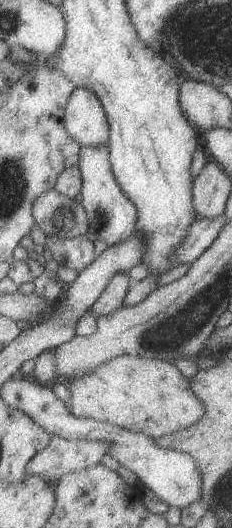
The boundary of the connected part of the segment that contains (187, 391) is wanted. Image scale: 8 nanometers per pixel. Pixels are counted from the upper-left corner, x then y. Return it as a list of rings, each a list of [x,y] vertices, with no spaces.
[[[125,354],[101,364],[93,374],[85,374],[71,381],[69,385],[71,387],[69,406],[75,415],[101,422],[111,422],[133,432],[144,432],[153,438],[189,428],[197,424],[208,412],[205,401],[201,400],[201,397],[197,396],[193,390],[192,379],[187,378],[183,370],[179,370],[175,363],[164,360],[147,360],[141,356]]]

